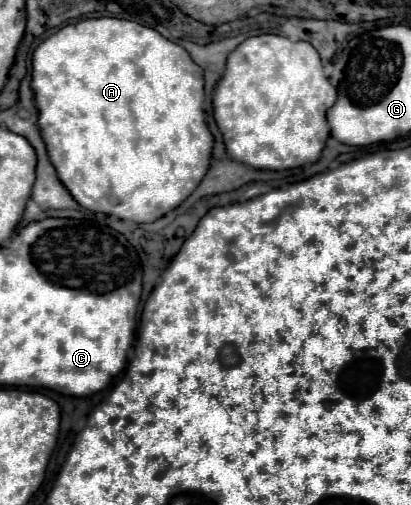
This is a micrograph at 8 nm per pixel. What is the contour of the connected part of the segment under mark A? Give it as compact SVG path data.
M91 18L81 20L77 24L63 26L59 32L51 34L47 40L39 44L33 52L33 90L39 110L39 128L41 136L47 144L49 158L59 174L59 180L67 186L71 196L91 212L103 212L109 216L117 216L121 220L129 220L135 224L147 224L163 218L167 212L177 208L183 200L191 196L191 192L199 186L201 178L209 170L211 152L213 152L213 134L209 132L203 116L203 98L205 98L205 82L203 68L197 66L191 56L175 42L163 38L157 30L141 26L137 22L121 20L121 18Z

